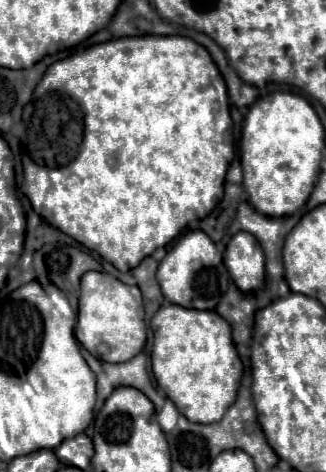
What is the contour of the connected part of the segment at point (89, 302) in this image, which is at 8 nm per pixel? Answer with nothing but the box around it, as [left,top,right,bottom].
[75,271,145,363]

